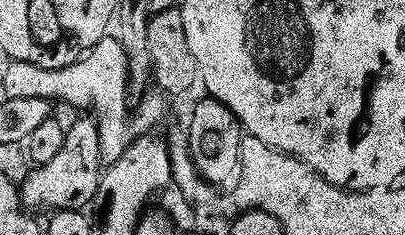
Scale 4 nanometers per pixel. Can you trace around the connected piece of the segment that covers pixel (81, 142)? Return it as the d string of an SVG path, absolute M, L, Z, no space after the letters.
M92 116L78 117L81 118L73 126L68 126L63 151L59 151L59 155L55 155L51 163L34 168L20 182L19 192L26 210L85 211L88 210L88 205L92 206L96 202L103 172L101 136Z

